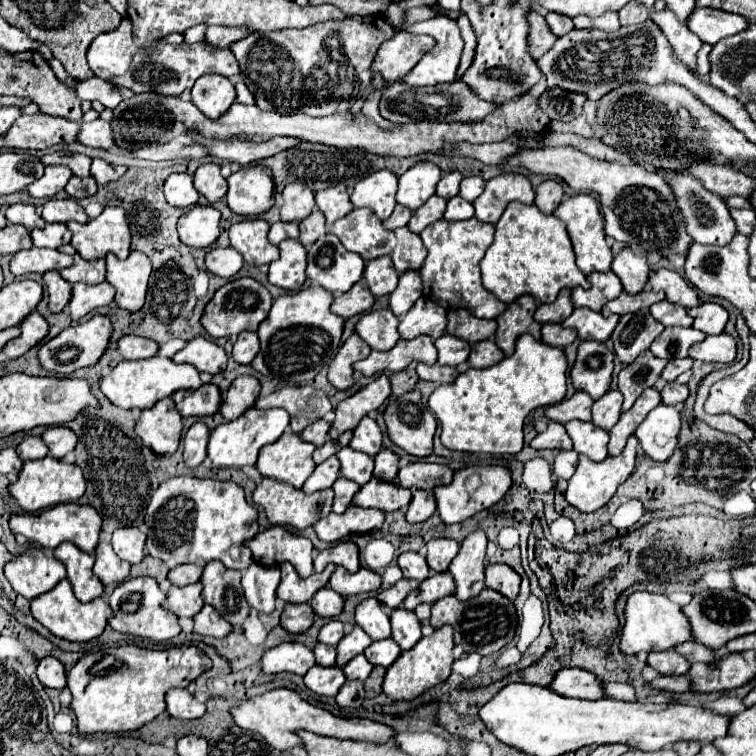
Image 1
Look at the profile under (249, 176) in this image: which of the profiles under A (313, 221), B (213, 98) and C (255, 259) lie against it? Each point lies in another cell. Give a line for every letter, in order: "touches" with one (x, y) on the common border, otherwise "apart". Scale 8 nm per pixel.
A: apart
B: apart
C: touches (251, 217)

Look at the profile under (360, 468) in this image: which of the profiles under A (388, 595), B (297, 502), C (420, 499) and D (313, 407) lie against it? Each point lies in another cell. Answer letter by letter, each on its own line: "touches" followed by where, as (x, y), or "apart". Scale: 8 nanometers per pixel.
A: apart
B: apart
C: apart
D: apart

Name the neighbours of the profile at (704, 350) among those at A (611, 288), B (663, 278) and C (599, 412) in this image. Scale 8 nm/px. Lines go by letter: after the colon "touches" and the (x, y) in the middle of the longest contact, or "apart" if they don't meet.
A: apart
B: apart
C: apart

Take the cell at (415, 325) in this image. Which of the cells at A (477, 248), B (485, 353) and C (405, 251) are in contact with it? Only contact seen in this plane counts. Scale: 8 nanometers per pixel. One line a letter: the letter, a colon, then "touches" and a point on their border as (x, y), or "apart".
A: touches (434, 302)
B: apart
C: apart

